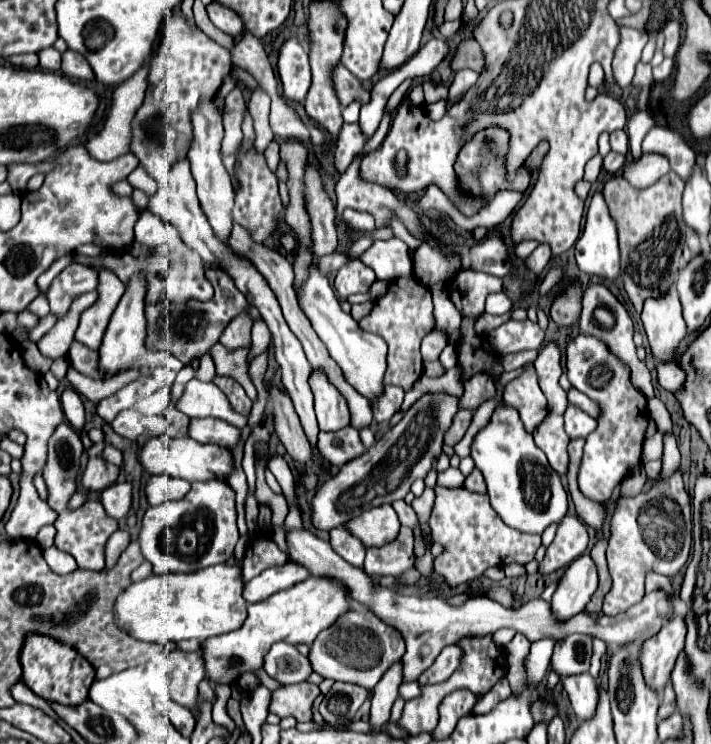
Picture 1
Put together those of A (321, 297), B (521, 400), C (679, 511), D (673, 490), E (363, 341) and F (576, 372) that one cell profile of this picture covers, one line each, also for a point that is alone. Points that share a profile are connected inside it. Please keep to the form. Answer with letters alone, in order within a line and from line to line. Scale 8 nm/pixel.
A E
B
C D
F

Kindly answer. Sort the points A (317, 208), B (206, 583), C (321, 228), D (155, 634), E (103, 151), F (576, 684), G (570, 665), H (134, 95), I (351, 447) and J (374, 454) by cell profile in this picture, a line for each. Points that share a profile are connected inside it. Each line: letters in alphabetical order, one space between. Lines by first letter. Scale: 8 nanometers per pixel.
A C
B D
E H
F
G
I
J

